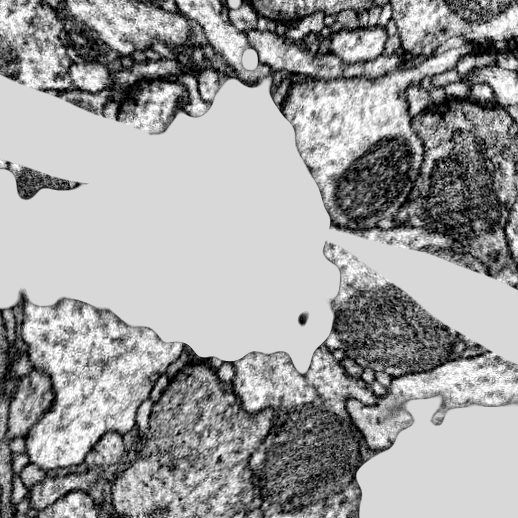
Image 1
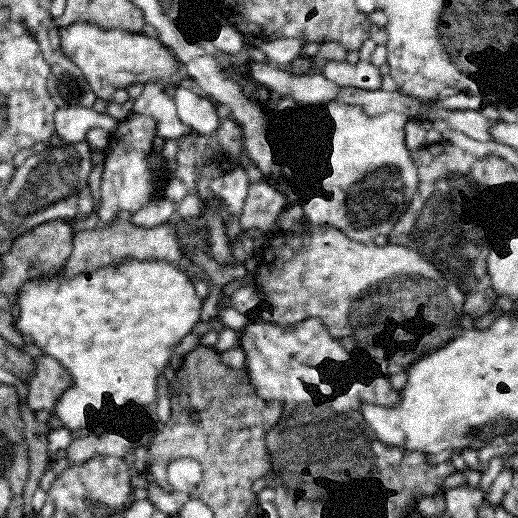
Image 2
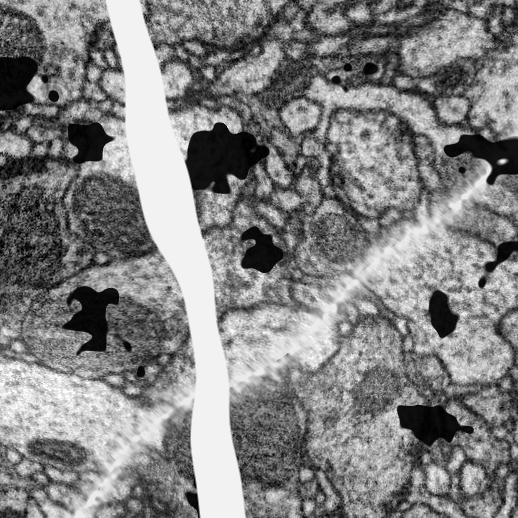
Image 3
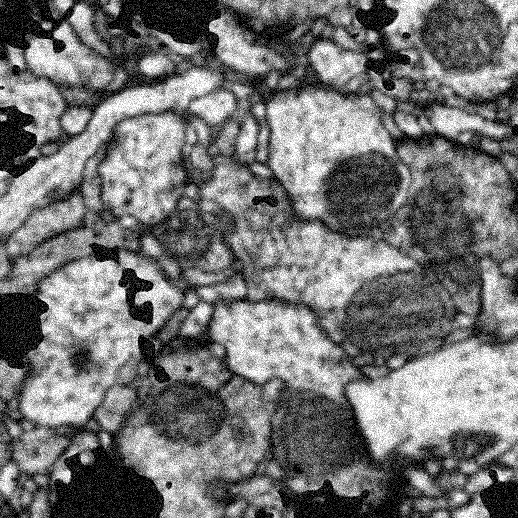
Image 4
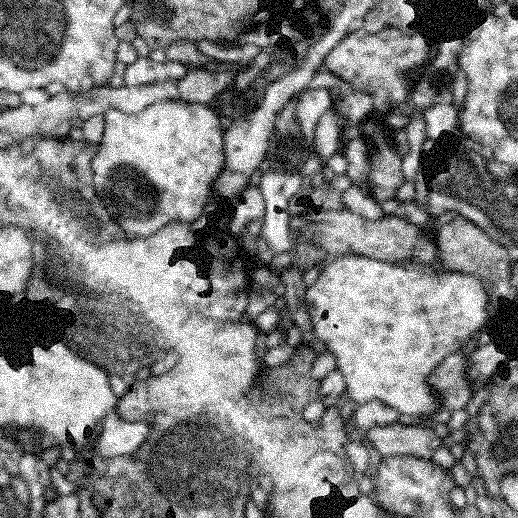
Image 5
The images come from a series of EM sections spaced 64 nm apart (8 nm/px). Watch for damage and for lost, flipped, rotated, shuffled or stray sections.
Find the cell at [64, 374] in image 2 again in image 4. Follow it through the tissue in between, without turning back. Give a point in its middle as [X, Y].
[5, 374]

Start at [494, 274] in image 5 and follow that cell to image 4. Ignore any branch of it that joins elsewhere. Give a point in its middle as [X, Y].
[60, 217]

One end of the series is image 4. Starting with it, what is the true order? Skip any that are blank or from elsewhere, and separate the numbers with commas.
4, 3, 1, 2, 5

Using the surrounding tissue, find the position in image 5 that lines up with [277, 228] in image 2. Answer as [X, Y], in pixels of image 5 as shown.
[233, 222]

